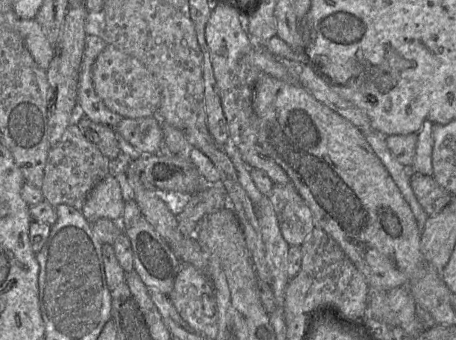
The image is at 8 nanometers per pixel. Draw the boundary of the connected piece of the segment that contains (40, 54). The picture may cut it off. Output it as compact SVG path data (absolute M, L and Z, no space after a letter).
M20 18L19 29L25 46L36 64L47 71L55 55L55 46L48 41L41 25L35 18Z

